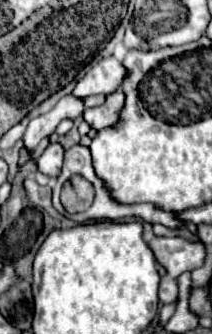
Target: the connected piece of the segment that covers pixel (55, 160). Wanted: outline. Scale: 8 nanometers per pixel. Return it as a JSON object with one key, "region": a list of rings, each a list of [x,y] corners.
{"region":[[[49,143],[49,147],[43,151],[43,155],[37,159],[37,169],[39,173],[43,175],[49,175],[49,177],[57,177],[59,171],[61,171],[61,165],[63,165],[63,145],[59,143]]]}

